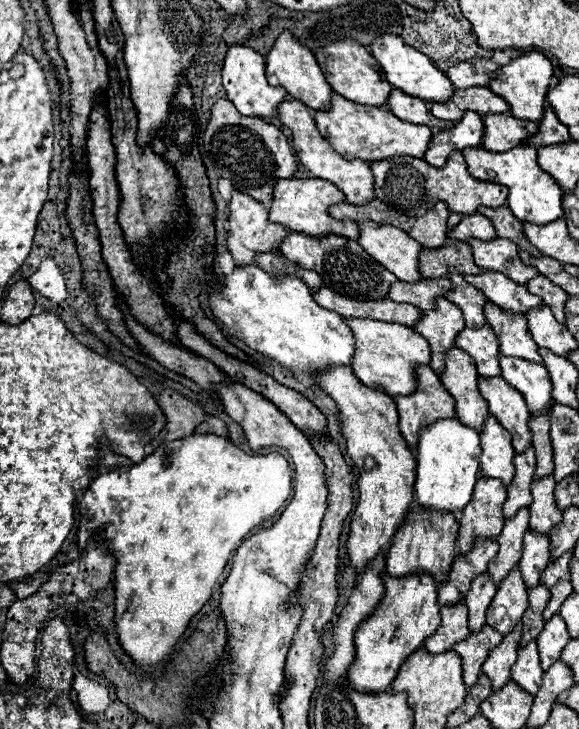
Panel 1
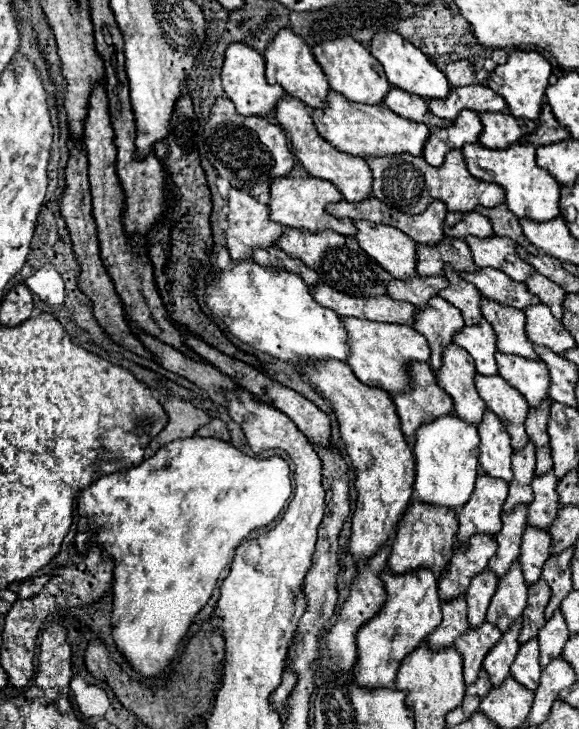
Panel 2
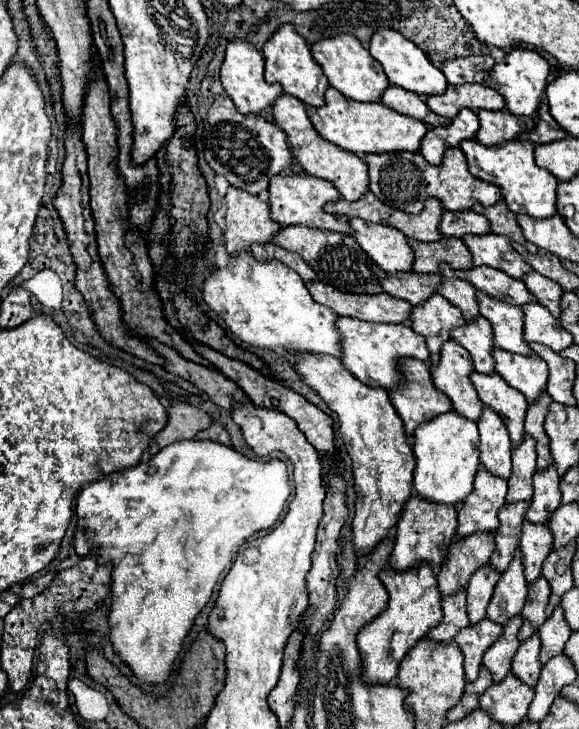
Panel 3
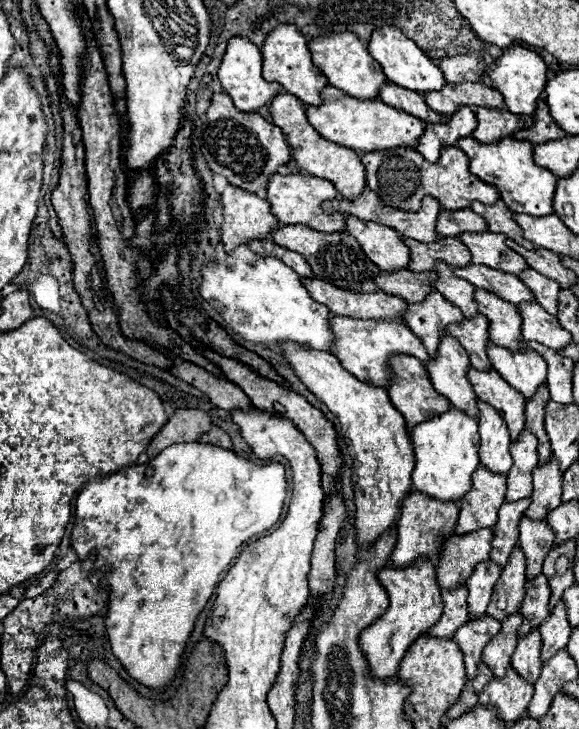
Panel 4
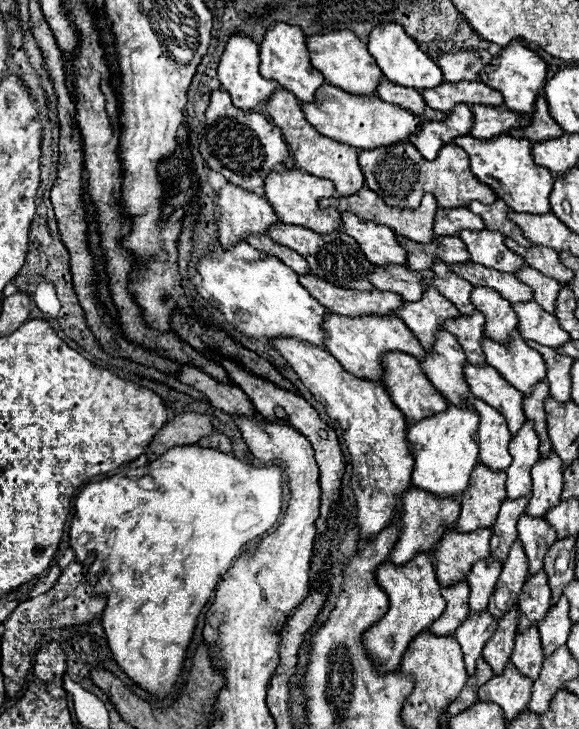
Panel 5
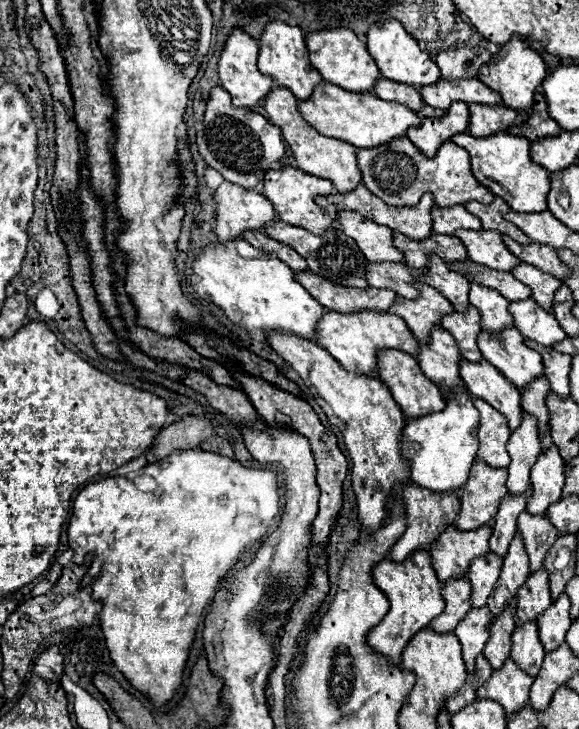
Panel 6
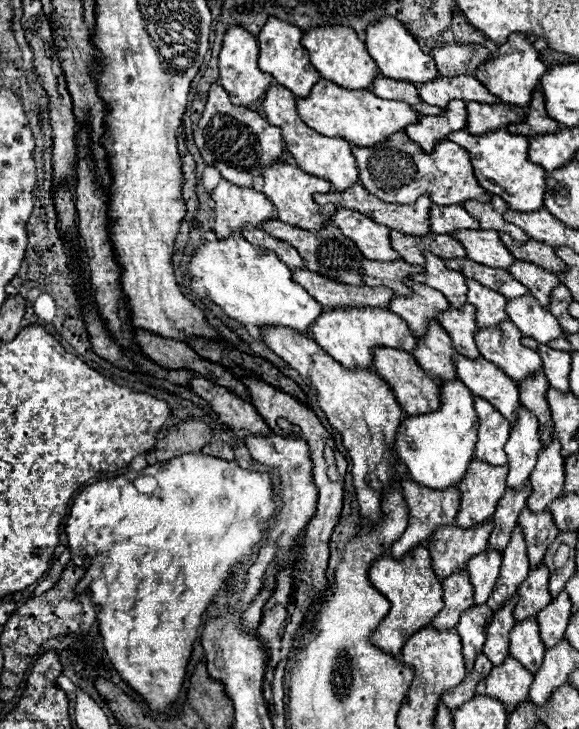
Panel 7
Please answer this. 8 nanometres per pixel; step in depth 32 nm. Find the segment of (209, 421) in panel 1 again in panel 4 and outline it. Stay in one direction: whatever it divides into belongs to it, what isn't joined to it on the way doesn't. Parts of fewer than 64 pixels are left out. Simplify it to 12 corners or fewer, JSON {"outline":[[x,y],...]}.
{"outline":[[212,426],[198,438],[226,450],[232,448],[230,436],[220,428]]}

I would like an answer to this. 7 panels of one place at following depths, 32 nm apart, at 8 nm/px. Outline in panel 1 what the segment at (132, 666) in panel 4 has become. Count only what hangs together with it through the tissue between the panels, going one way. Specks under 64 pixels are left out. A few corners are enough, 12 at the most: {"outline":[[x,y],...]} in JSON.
{"outline":[[102,438],[78,546],[116,556],[118,640],[170,658],[254,526],[282,454]]}

